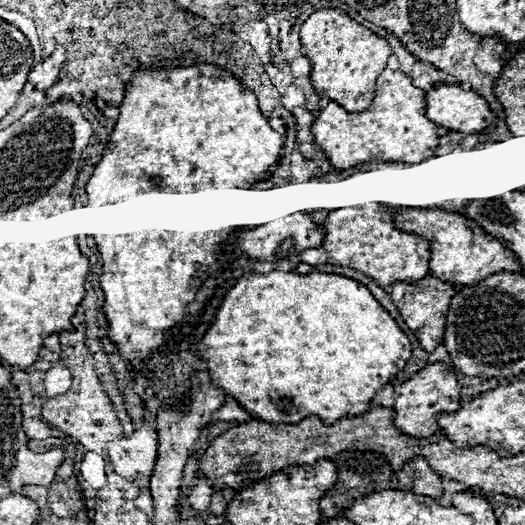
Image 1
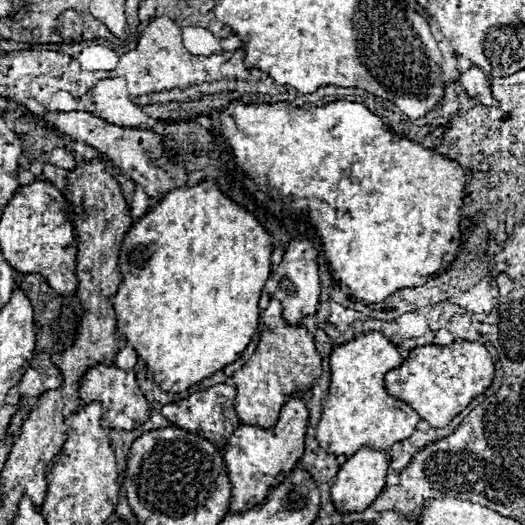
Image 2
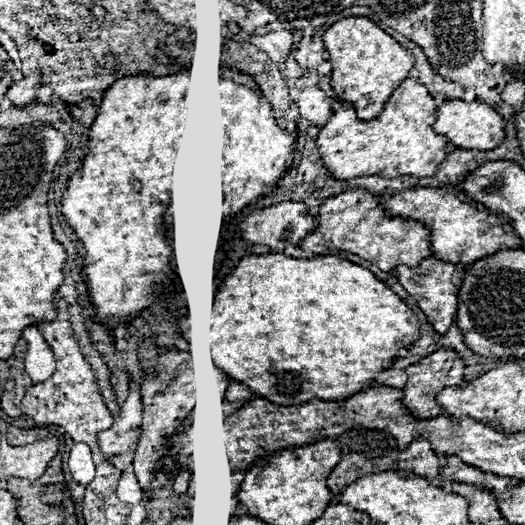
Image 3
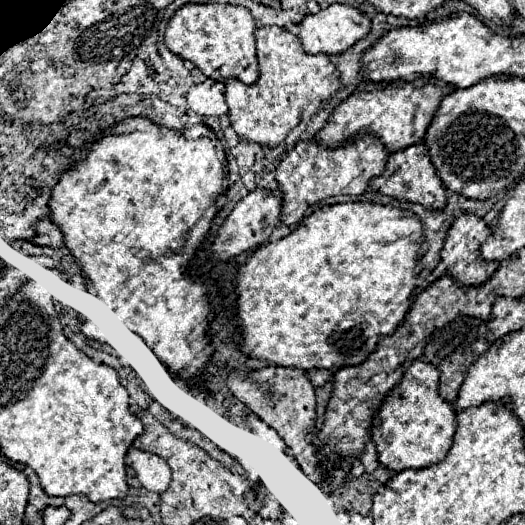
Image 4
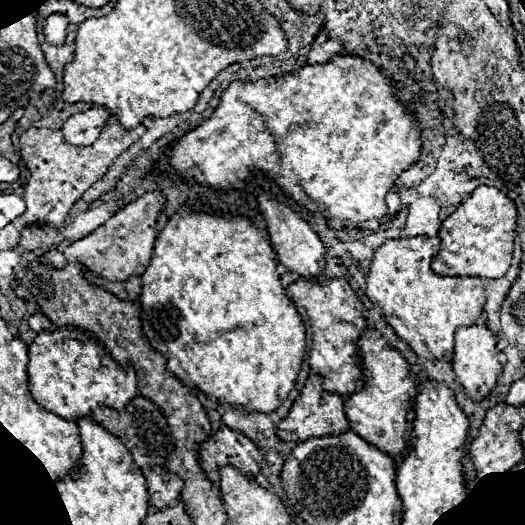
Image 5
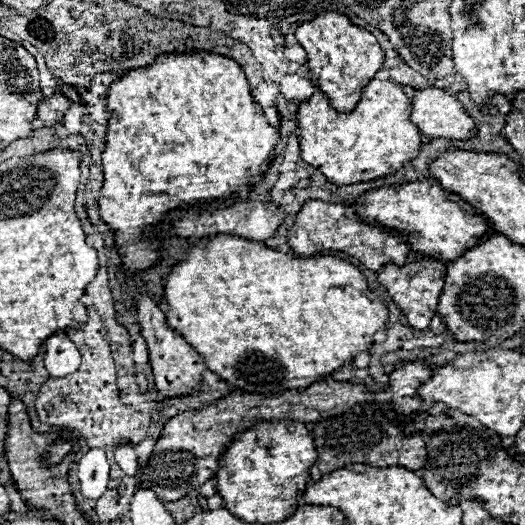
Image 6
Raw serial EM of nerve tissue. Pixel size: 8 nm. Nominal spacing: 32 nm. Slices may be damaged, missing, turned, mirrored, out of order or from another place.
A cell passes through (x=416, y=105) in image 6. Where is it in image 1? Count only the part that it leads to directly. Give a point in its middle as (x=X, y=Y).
(x=449, y=106)

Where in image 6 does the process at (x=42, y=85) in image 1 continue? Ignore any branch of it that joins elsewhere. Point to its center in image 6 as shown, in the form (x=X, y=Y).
(x=53, y=111)

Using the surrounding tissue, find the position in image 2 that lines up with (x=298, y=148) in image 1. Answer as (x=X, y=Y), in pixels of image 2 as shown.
(x=359, y=318)

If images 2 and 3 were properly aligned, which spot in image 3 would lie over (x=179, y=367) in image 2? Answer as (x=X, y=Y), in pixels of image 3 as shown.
(x=395, y=325)

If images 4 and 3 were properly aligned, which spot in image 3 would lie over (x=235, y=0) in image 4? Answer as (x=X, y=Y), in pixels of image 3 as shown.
(x=407, y=43)

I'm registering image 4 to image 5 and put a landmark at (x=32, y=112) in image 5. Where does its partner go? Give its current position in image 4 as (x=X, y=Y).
(x=145, y=523)

